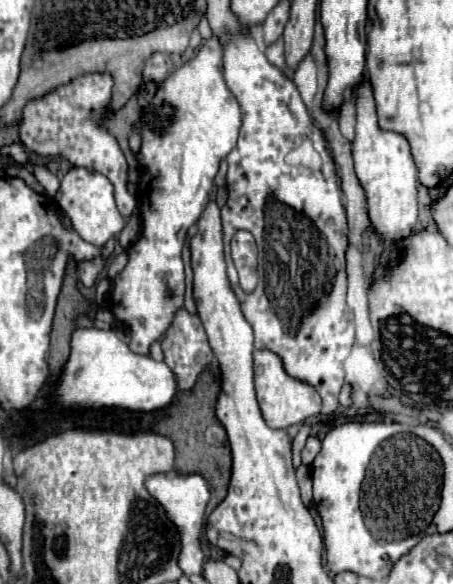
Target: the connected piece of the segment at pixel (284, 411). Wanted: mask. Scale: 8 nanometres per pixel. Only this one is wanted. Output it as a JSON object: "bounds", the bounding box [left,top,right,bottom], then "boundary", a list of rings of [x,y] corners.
{"bounds":[253,350,321,428],"boundary":[[[255,350],[253,352],[253,378],[255,378],[255,392],[259,400],[259,408],[263,412],[263,420],[271,428],[289,428],[291,424],[299,424],[309,416],[319,414],[321,398],[313,386],[307,386],[295,378],[291,378],[283,370],[283,362],[277,354],[269,350]]]}

